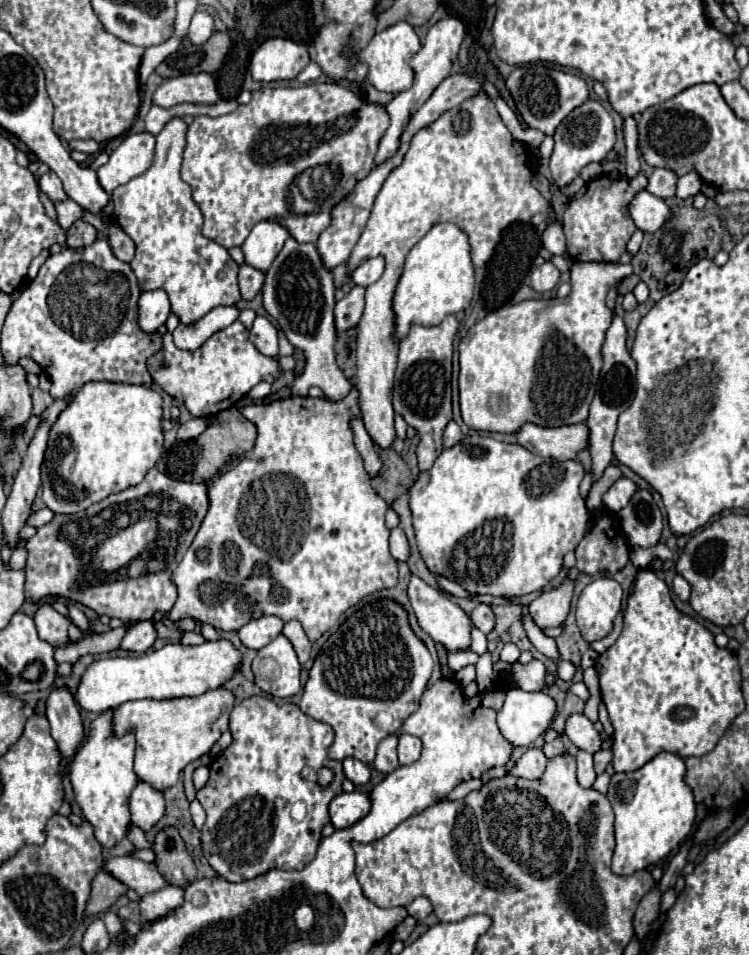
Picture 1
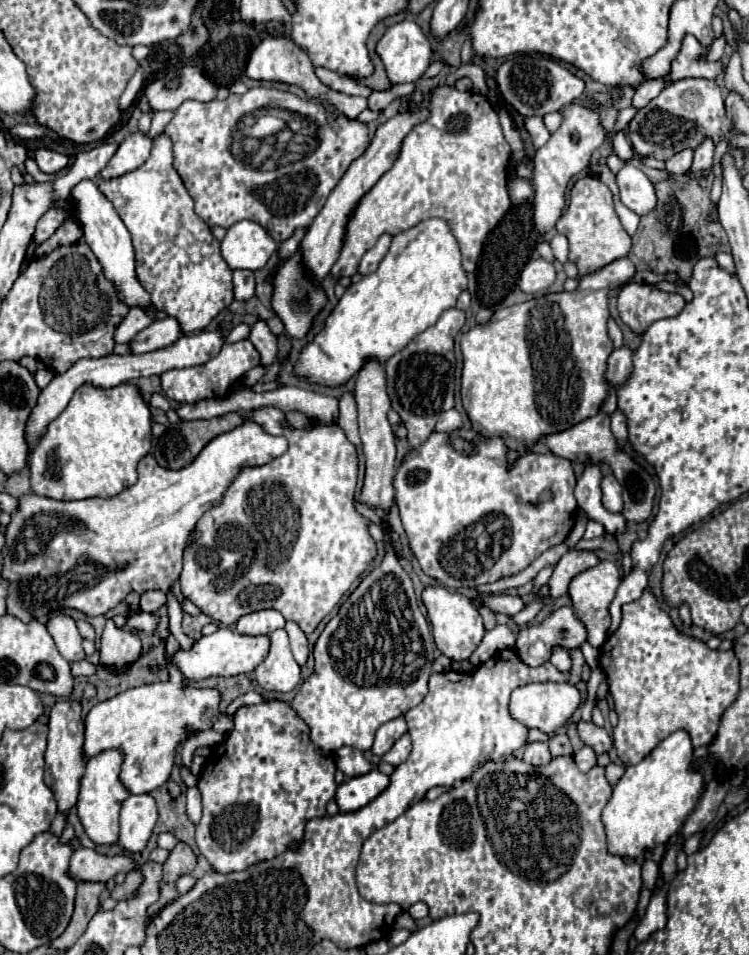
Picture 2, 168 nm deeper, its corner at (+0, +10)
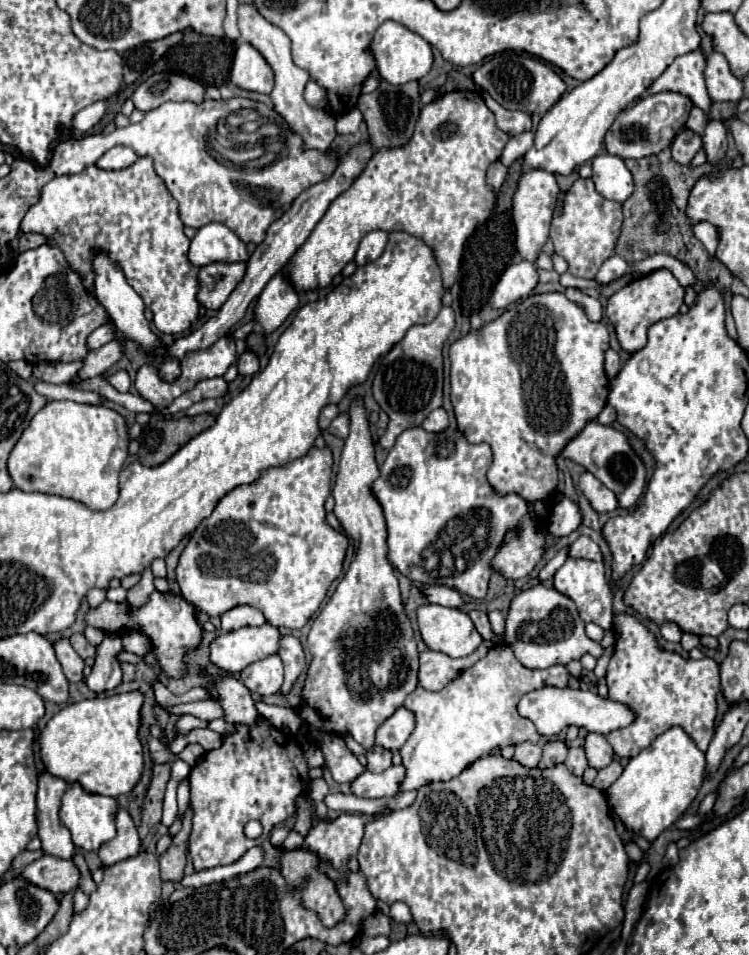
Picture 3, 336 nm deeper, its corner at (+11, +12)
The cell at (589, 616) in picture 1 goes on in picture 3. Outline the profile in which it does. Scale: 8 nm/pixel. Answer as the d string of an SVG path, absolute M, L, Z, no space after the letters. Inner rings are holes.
M568 557L566 563L554 575L554 587L562 595L568 595L576 603L576 609L578 609L584 623L596 623L604 629L612 627L612 615L614 615L614 611L612 611L612 591L610 591L610 585L606 581L604 563Z

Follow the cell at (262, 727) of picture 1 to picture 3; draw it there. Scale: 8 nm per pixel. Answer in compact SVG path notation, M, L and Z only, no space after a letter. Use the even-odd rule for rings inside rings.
M258 717L254 725L234 723L234 733L224 735L222 745L218 749L206 751L206 755L200 759L198 765L192 767L190 775L190 793L192 793L192 833L190 833L190 857L196 871L218 867L218 865L230 865L236 863L250 847L256 845L254 839L248 839L244 835L244 827L252 819L260 819L264 833L260 835L260 845L268 839L270 831L276 825L288 823L292 817L296 817L296 799L306 793L310 783L310 769L304 751L300 749L300 743L294 737L288 737L280 729L276 729L268 719Z

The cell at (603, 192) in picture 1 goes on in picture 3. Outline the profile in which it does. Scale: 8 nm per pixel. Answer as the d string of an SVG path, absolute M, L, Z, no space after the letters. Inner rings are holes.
M576 179L574 185L564 195L562 213L552 219L550 239L554 241L554 251L568 261L568 271L574 277L594 279L600 265L614 255L616 241L620 237L622 225L622 205L604 199L592 179Z

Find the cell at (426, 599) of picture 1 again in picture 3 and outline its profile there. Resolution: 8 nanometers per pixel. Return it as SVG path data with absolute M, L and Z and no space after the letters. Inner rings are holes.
M436 603L420 605L418 627L428 649L448 657L466 657L482 643L482 635L474 629L468 613L454 607Z

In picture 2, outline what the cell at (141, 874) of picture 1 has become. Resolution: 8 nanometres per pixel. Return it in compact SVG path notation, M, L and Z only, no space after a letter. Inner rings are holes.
M75 849L69 859L69 875L75 881L109 881L119 871L129 873L137 869L129 855L101 855L95 849Z

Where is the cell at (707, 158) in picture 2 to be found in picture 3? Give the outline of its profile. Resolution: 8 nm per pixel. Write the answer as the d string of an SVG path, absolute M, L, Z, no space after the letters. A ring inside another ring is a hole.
M694 107L692 113L690 113L690 119L686 123L686 129L702 135L704 133L704 127L706 127L706 117L704 117L704 113L698 107Z

